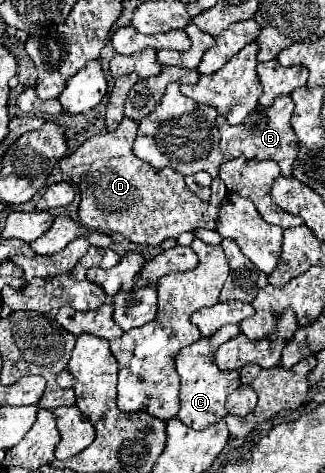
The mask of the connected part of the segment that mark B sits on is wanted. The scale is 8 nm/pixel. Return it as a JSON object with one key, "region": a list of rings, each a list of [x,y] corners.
{"region":[[[290,94],[278,96],[274,106],[262,108],[258,106],[244,118],[244,122],[232,126],[224,116],[218,116],[216,124],[220,130],[220,150],[224,154],[224,162],[236,158],[236,156],[246,156],[250,160],[274,160],[282,168],[282,176],[292,176],[292,162],[298,156],[298,138],[290,126],[290,116],[294,112],[294,100]]]}

